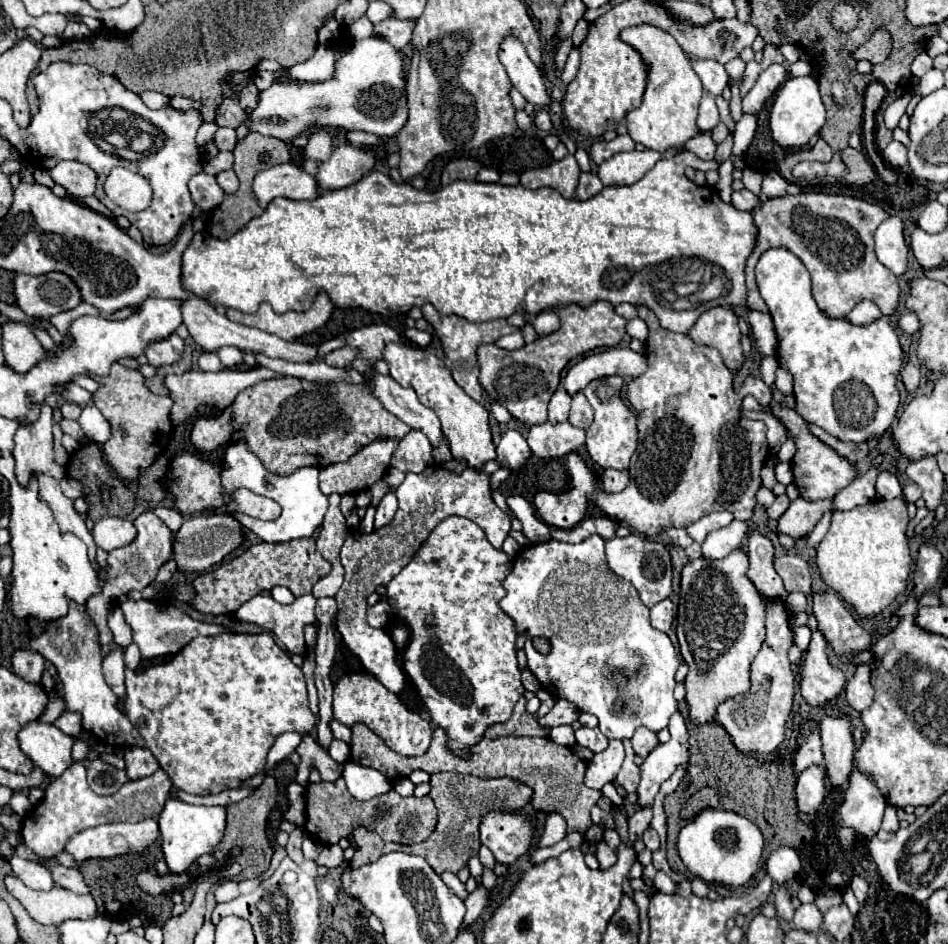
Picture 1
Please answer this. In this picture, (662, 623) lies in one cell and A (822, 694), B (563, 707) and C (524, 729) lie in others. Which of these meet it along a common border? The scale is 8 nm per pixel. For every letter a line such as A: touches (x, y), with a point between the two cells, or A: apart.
A: apart
B: apart
C: apart

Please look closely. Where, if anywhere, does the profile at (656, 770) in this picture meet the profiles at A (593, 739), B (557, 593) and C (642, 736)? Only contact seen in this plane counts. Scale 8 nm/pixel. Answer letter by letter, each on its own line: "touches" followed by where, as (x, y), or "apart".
A: apart
B: touches (669, 719)
C: touches (651, 750)

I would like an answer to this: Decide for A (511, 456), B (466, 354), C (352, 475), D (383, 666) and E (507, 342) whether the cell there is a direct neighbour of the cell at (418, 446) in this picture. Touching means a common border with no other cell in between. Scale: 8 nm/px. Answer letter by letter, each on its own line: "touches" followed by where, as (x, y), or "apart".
A: apart
B: apart
C: touches (392, 453)
D: touches (420, 471)
E: apart

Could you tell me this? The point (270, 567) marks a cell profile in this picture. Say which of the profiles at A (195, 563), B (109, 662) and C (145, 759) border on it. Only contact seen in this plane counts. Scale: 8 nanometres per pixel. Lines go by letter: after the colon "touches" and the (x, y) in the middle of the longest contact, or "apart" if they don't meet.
A: touches (202, 572)
B: apart
C: apart

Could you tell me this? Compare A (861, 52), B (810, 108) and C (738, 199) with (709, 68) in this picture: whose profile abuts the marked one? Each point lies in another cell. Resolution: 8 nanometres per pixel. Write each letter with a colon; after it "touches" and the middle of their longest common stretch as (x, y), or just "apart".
A: apart
B: apart
C: apart

